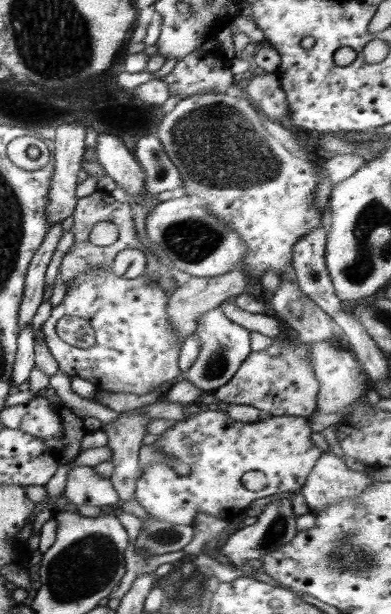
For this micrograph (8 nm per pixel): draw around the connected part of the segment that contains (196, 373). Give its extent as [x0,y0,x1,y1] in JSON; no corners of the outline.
[182,308,252,391]

